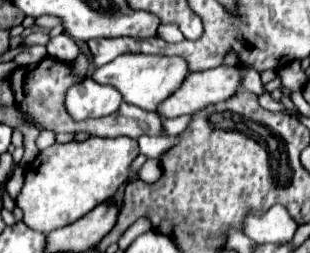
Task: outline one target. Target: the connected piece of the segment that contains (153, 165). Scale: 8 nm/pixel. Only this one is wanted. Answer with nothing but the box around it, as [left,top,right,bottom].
[138,159,162,183]

